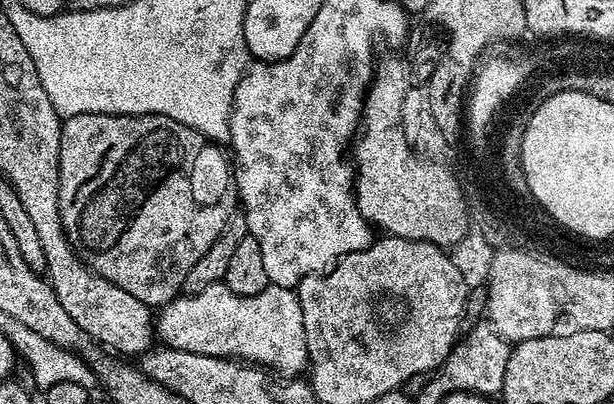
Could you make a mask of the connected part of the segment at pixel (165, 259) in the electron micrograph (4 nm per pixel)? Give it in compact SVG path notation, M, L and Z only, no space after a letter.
M82 113L70 115L61 125L61 148L59 149L59 217L63 221L65 236L69 244L80 255L81 260L95 273L99 273L107 281L119 285L119 289L127 289L131 297L139 297L151 309L160 309L182 294L183 277L195 266L195 261L215 245L215 237L223 233L227 221L238 210L239 200L233 181L231 159L221 152L222 148L213 140L200 135L195 129L183 125L179 121L171 121L171 117L162 115L108 115L107 113Z

